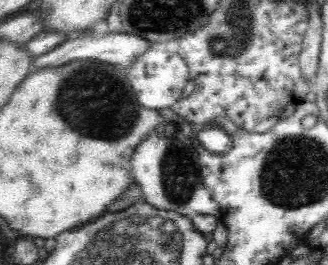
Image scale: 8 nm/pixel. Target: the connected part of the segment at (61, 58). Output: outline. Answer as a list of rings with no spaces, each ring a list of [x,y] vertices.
[[[88,32],[82,36],[78,36],[75,39],[70,38],[54,48],[52,52],[36,57],[34,60],[34,68],[60,66],[70,62],[71,60],[100,60],[100,62],[108,62],[108,64],[120,64],[120,66],[126,66],[130,68],[142,54],[146,54],[155,42],[144,40],[140,36],[134,36],[134,34],[128,34],[126,32],[100,34]]]

